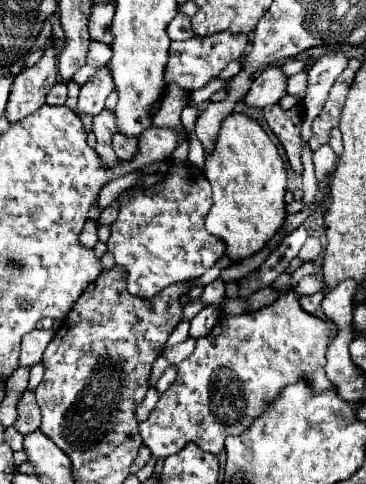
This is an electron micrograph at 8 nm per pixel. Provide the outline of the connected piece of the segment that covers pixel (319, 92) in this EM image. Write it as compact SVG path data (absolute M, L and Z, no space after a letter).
M328 50L308 70L308 92L306 92L306 98L304 98L306 116L304 116L304 122L302 122L302 138L304 140L310 138L312 120L322 110L332 84L342 74L342 70L346 68L346 64L348 64L348 58L346 58L344 52L340 52L340 50Z

